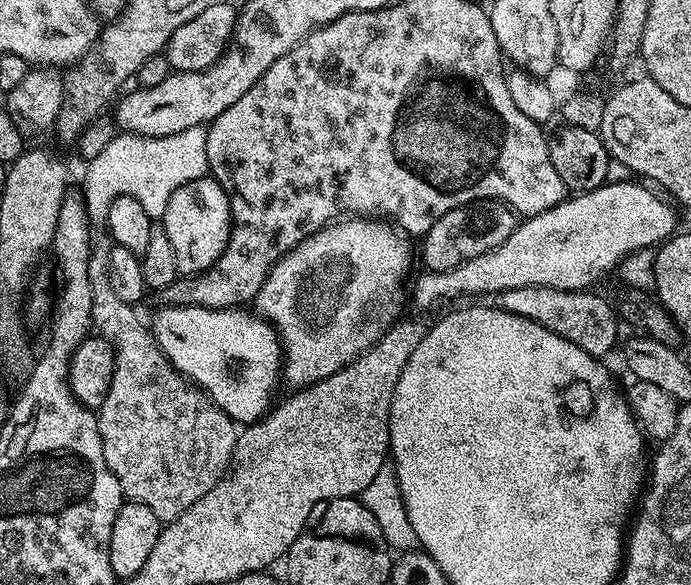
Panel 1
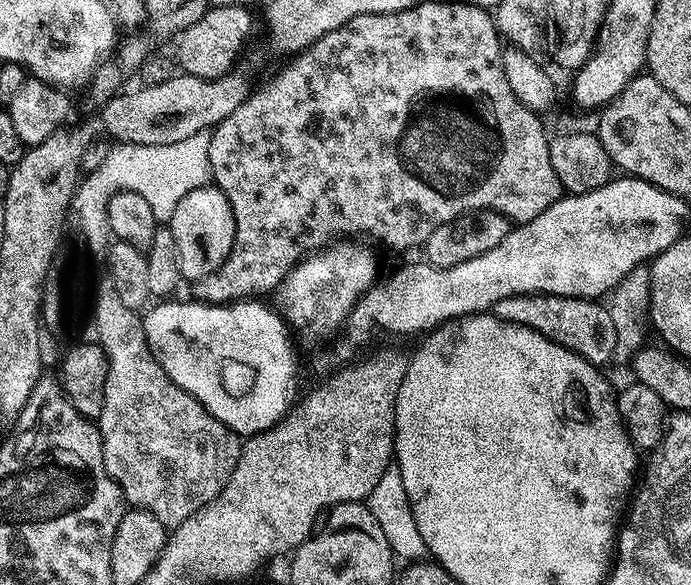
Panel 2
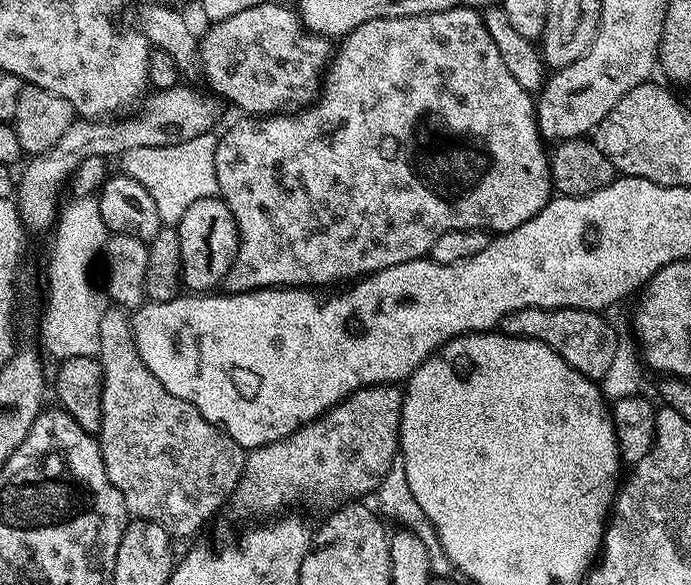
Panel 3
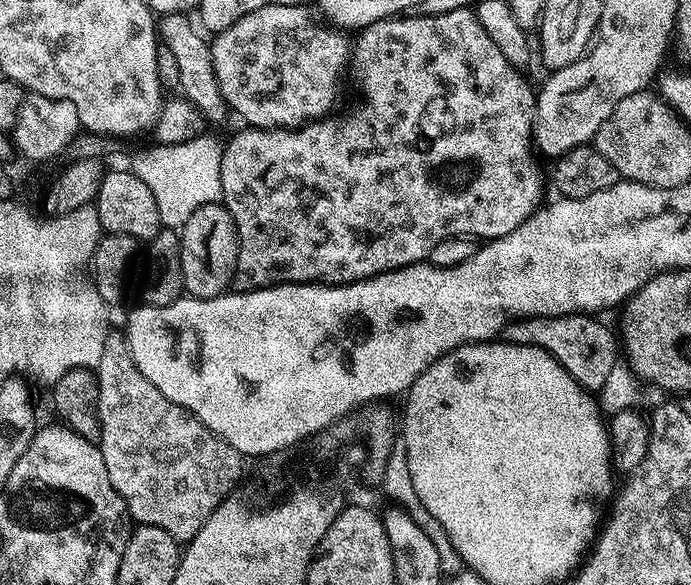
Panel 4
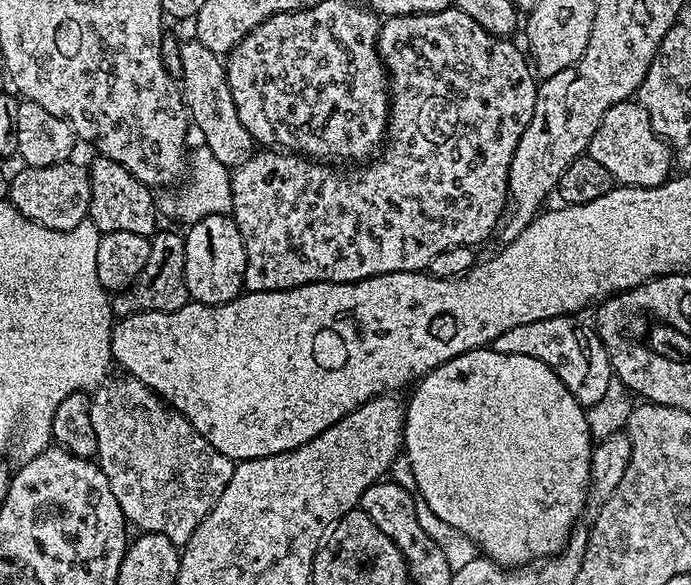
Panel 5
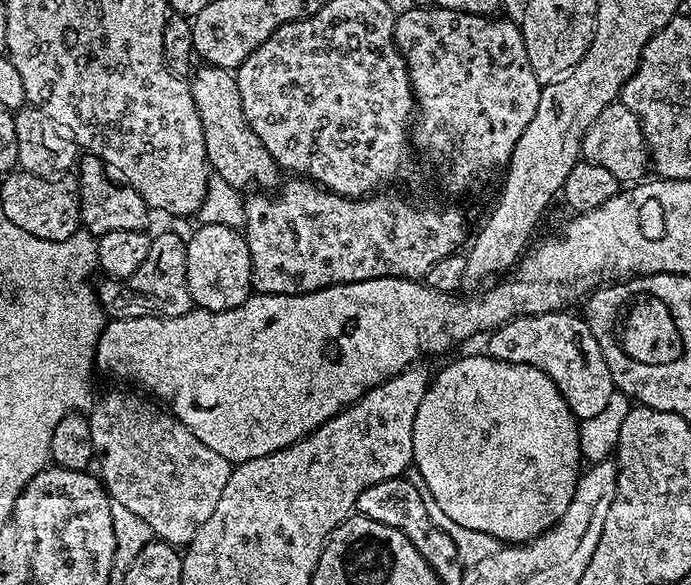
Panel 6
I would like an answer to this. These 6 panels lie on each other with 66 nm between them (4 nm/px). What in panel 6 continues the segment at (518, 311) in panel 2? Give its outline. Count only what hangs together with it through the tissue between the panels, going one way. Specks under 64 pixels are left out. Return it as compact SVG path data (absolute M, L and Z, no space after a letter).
M561 310L537 316L515 316L502 327L493 328L487 333L486 352L496 360L529 364L545 372L554 386L558 386L562 398L577 421L582 421L594 418L594 414L598 414L606 406L606 402L610 402L614 385L606 366L606 358L602 358L598 338L590 334L590 326L584 321L583 315L571 316L570 313L571 311Z

